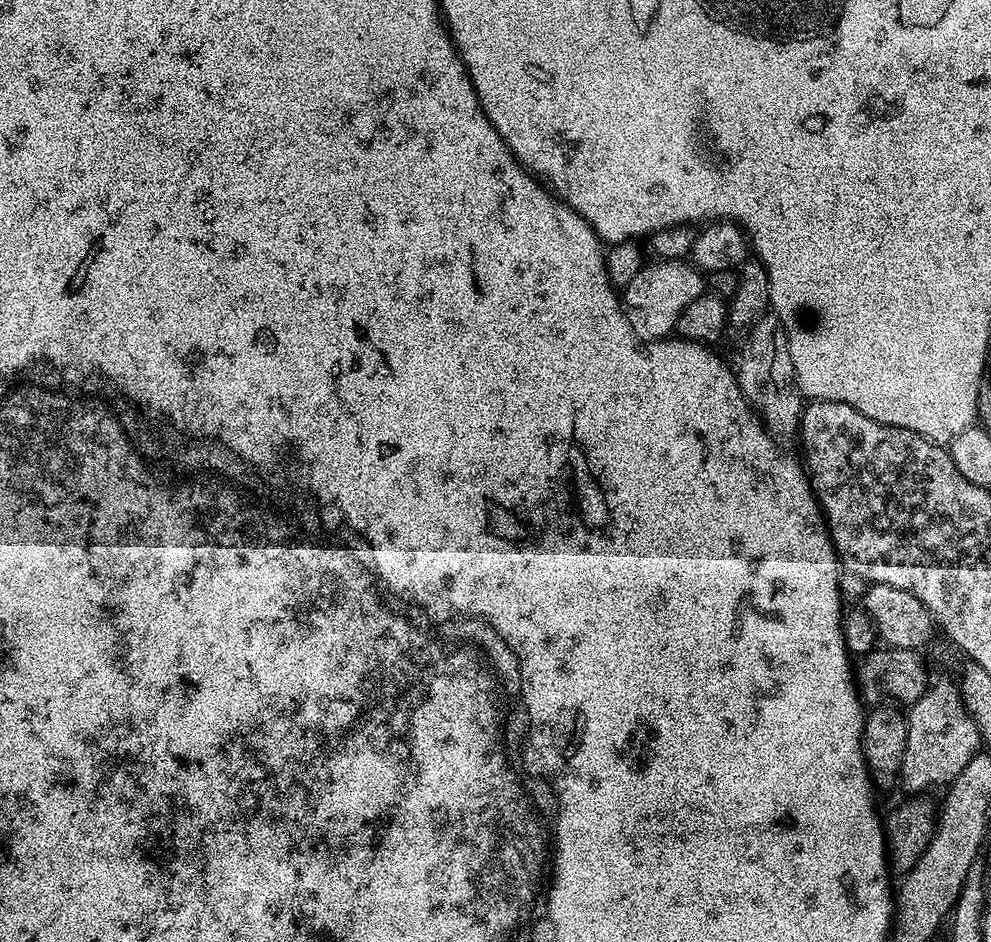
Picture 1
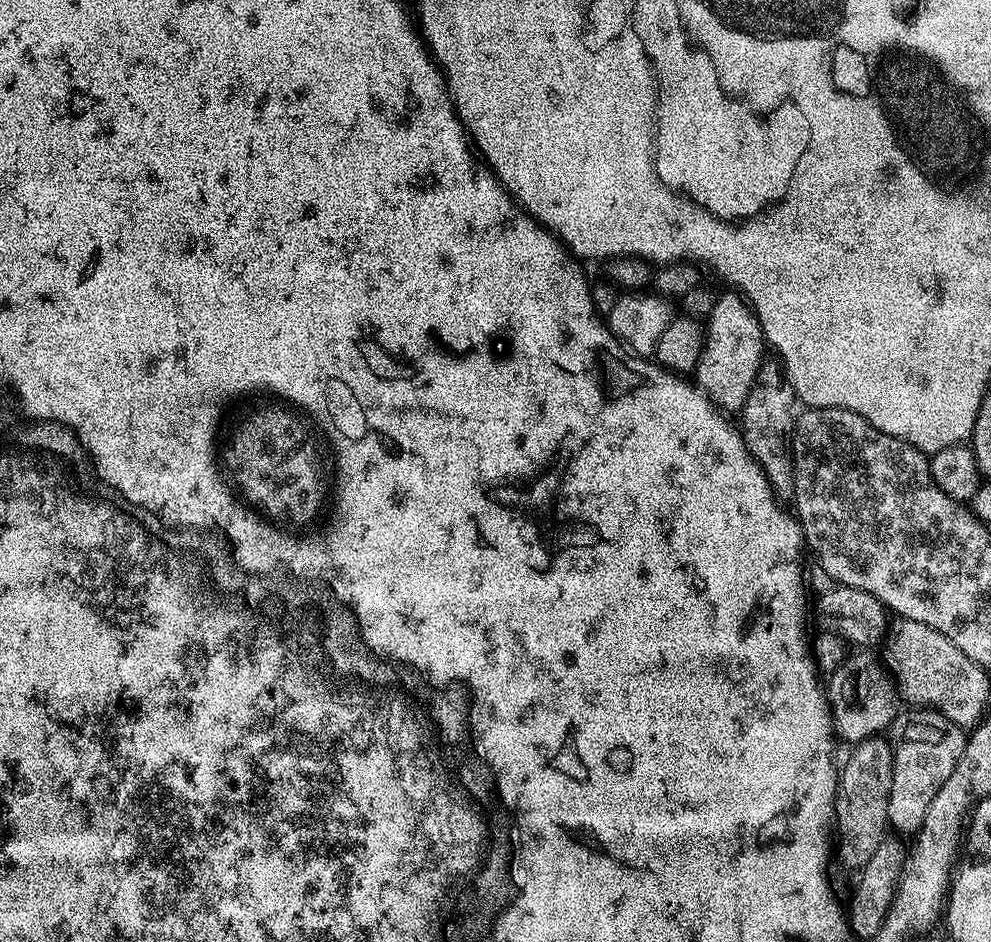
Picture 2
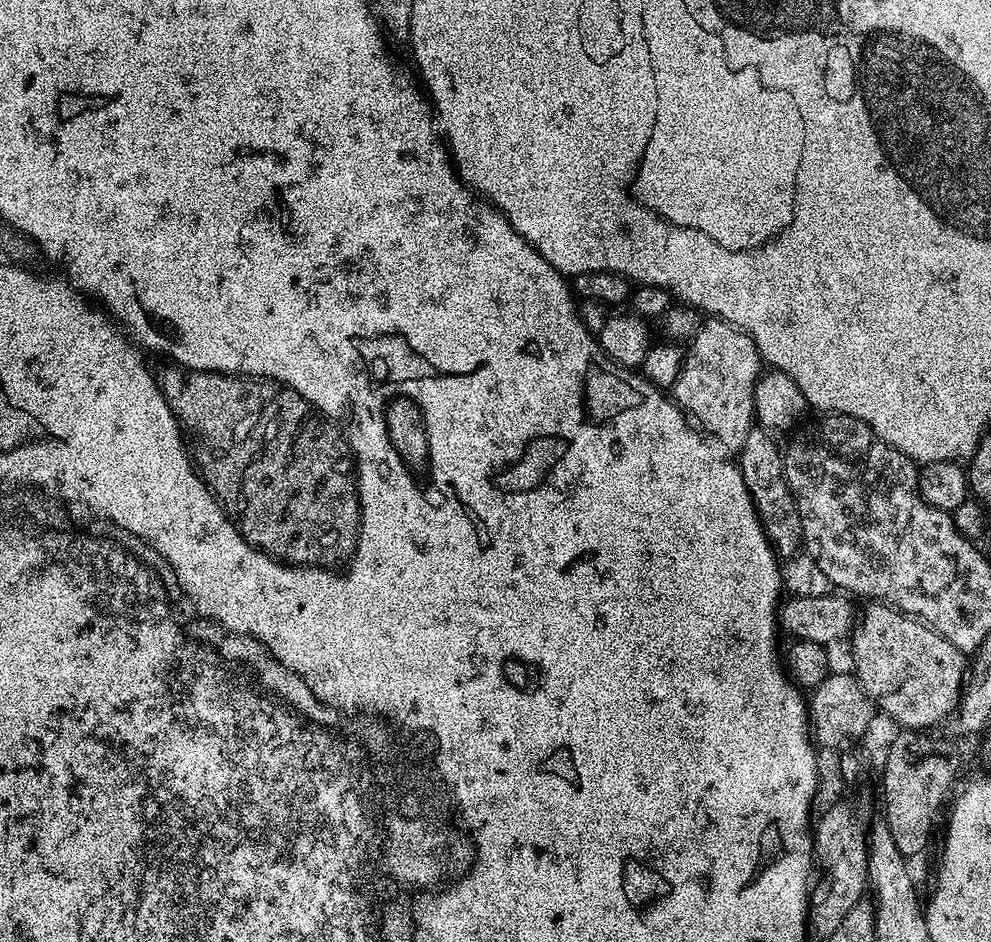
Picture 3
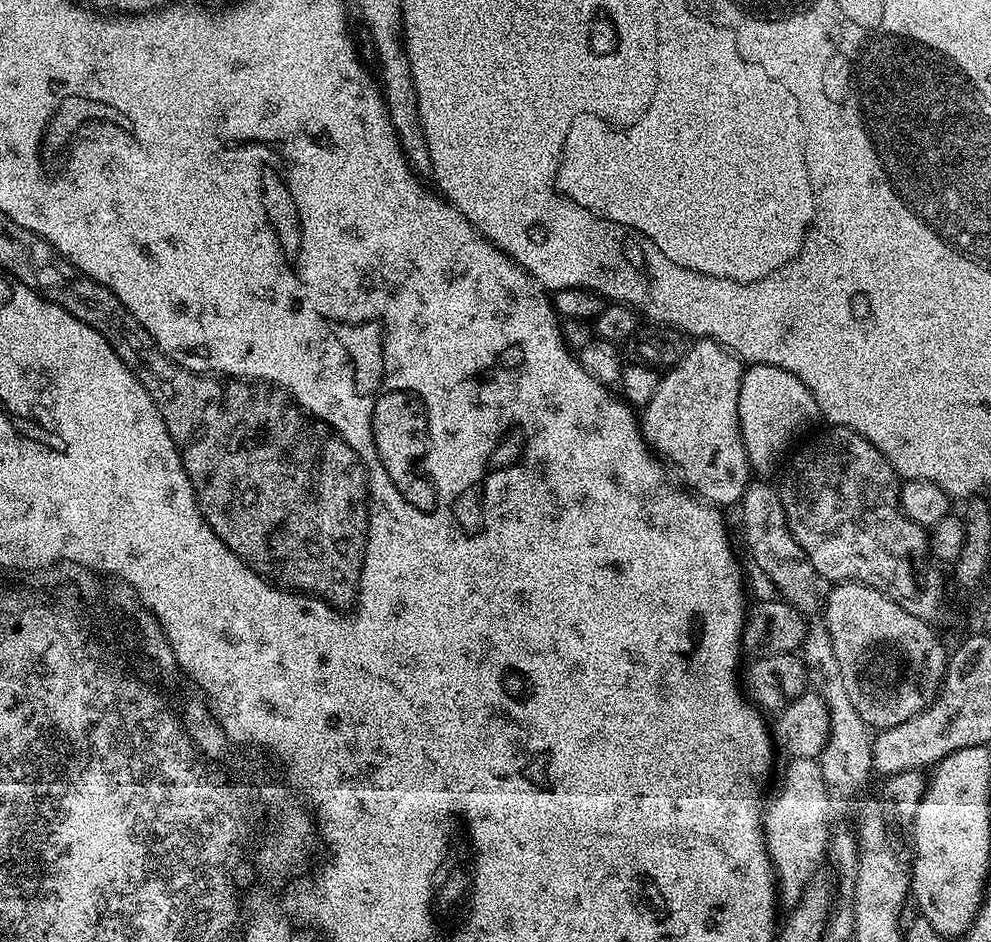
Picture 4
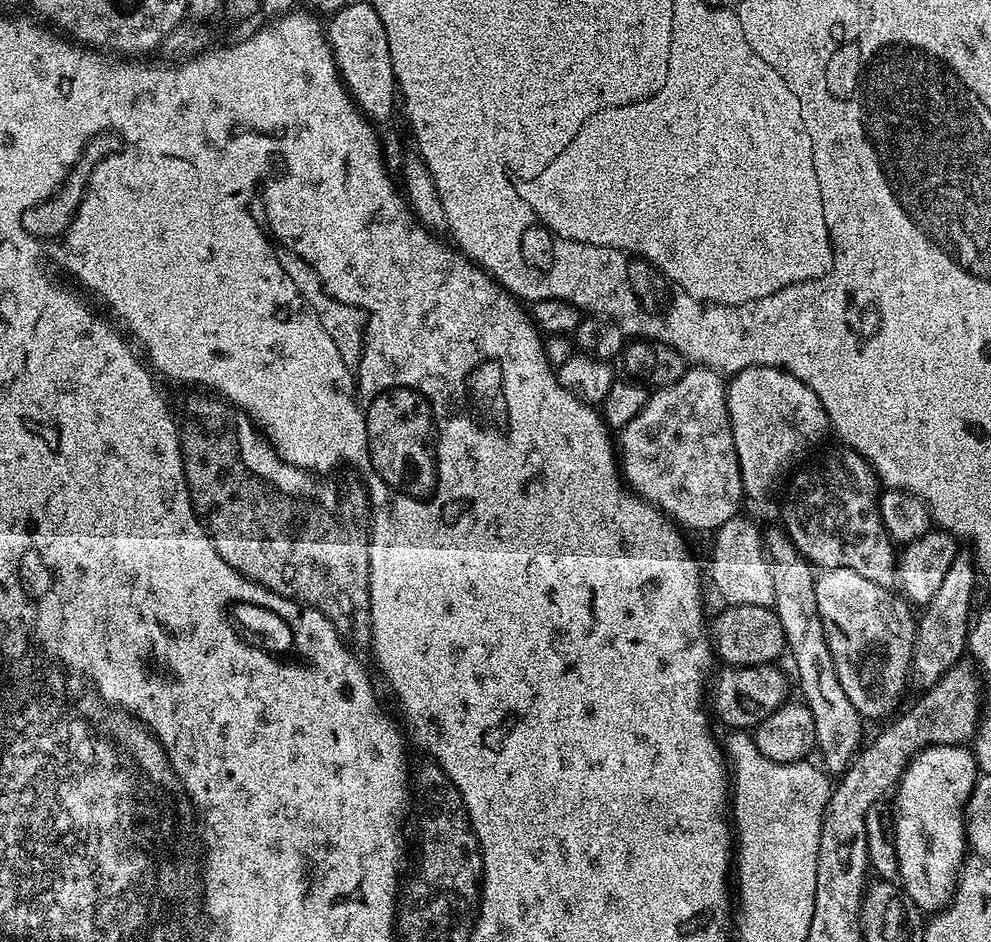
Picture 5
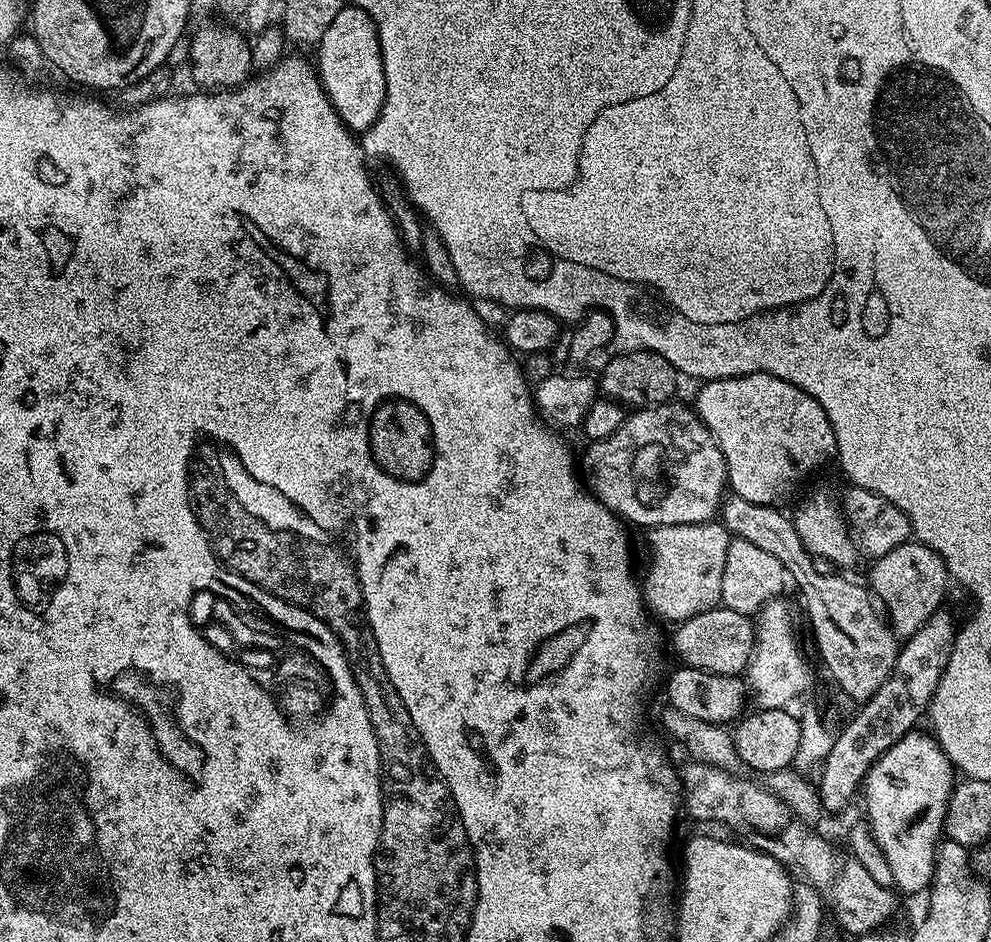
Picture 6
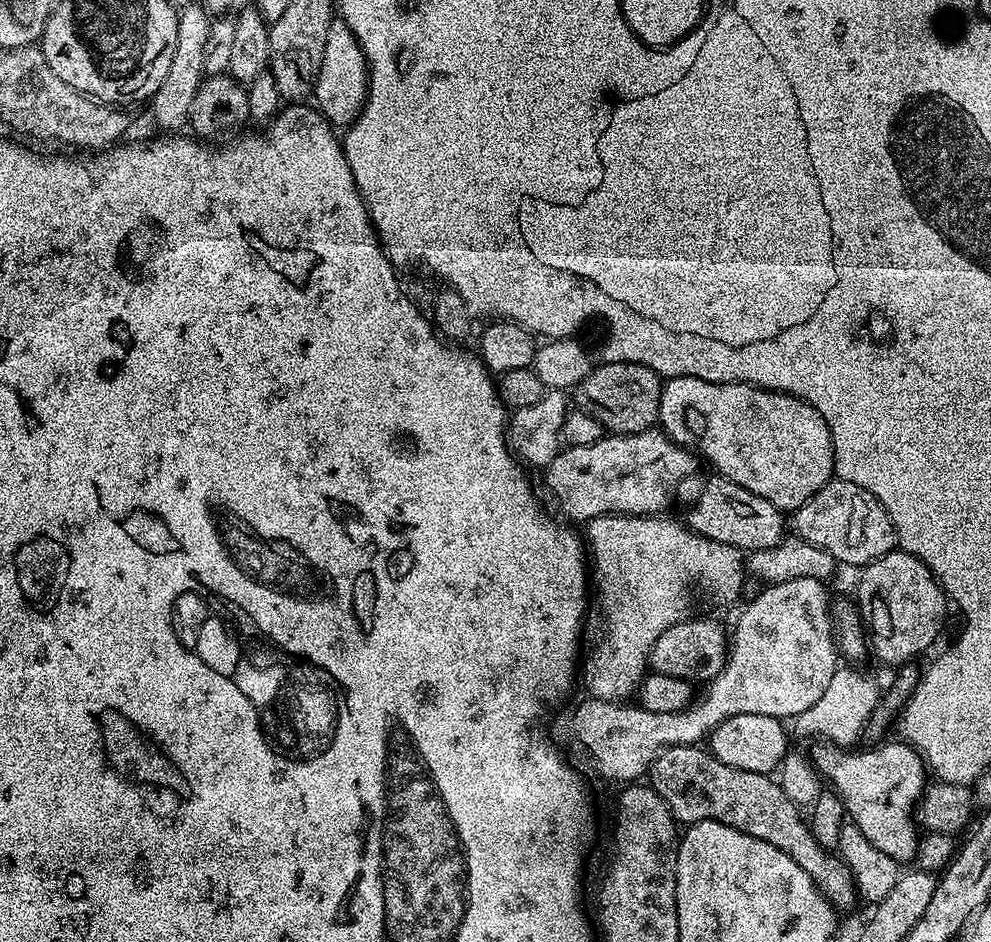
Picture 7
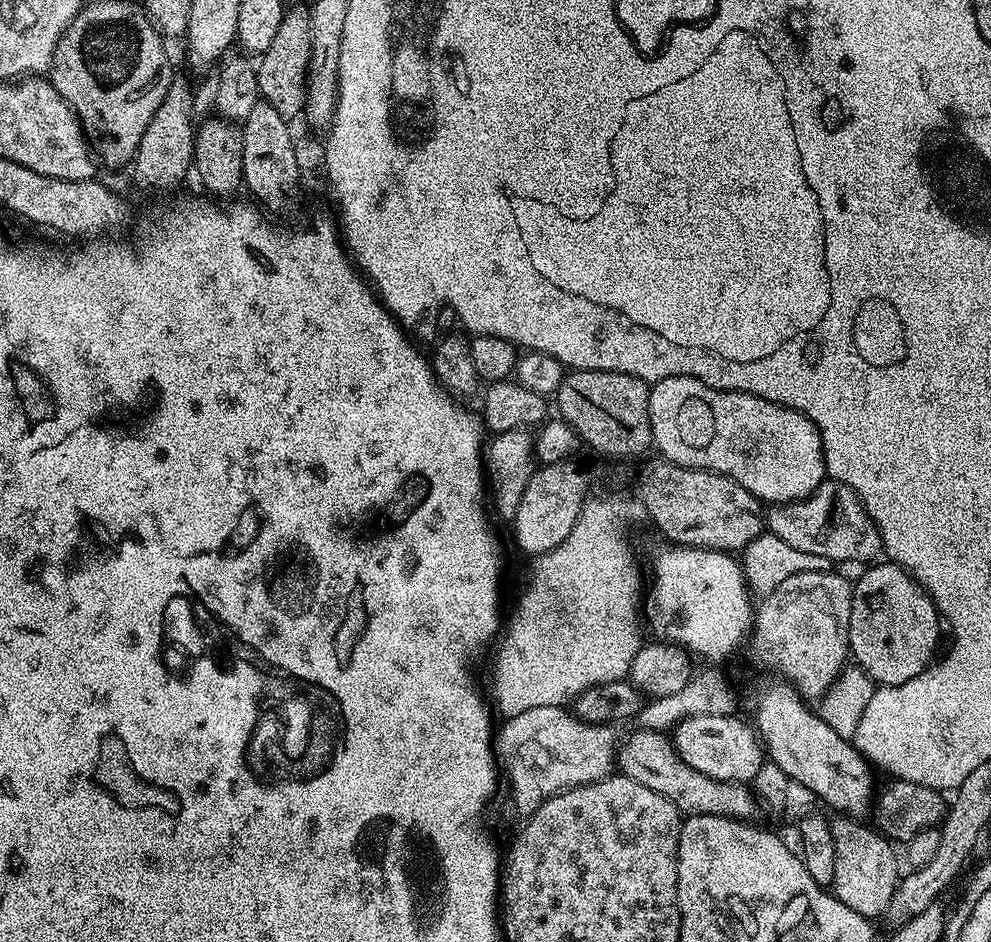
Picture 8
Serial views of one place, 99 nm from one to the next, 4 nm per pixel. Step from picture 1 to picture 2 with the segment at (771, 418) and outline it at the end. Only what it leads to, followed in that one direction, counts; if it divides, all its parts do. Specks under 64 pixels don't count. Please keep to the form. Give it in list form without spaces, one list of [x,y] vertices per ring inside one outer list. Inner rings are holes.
[[[765,358],[744,407],[738,413],[738,427],[744,437],[744,445],[758,466],[762,466],[766,478],[780,498],[792,495],[792,434],[796,431],[797,415],[796,391],[788,384],[779,359]]]

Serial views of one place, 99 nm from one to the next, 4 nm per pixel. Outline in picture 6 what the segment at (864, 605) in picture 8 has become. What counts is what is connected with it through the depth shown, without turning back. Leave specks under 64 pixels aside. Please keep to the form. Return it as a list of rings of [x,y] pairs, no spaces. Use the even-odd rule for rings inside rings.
[[[909,542],[894,546],[890,554],[875,557],[872,568],[871,591],[886,609],[886,619],[897,637],[907,638],[918,631],[935,612],[941,611],[950,577],[943,558],[930,546]]]

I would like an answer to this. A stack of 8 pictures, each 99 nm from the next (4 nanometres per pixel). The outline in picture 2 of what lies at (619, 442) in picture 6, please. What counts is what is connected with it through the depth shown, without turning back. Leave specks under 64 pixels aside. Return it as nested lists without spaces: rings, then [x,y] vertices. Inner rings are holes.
[[[735,290],[717,297],[705,327],[704,349],[694,369],[694,380],[717,408],[728,414],[739,413],[756,381],[760,364],[766,358],[766,341],[752,305]]]

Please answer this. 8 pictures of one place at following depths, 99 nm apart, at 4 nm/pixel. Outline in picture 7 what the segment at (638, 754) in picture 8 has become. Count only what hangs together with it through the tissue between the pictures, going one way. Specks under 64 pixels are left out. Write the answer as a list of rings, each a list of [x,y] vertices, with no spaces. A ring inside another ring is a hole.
[[[683,744],[673,748],[663,748],[654,758],[650,769],[650,787],[666,802],[666,806],[681,825],[697,824],[703,820],[717,820],[726,826],[734,826],[734,830],[742,830],[754,838],[762,838],[762,842],[770,842],[770,846],[778,846],[782,854],[790,854],[802,870],[810,876],[829,904],[837,910],[848,908],[857,903],[856,883],[844,861],[839,855],[823,848],[814,838],[809,821],[800,817],[801,809],[783,792],[782,786],[771,775],[750,770],[734,770],[734,766],[726,766],[718,762],[711,751],[695,744]]]

